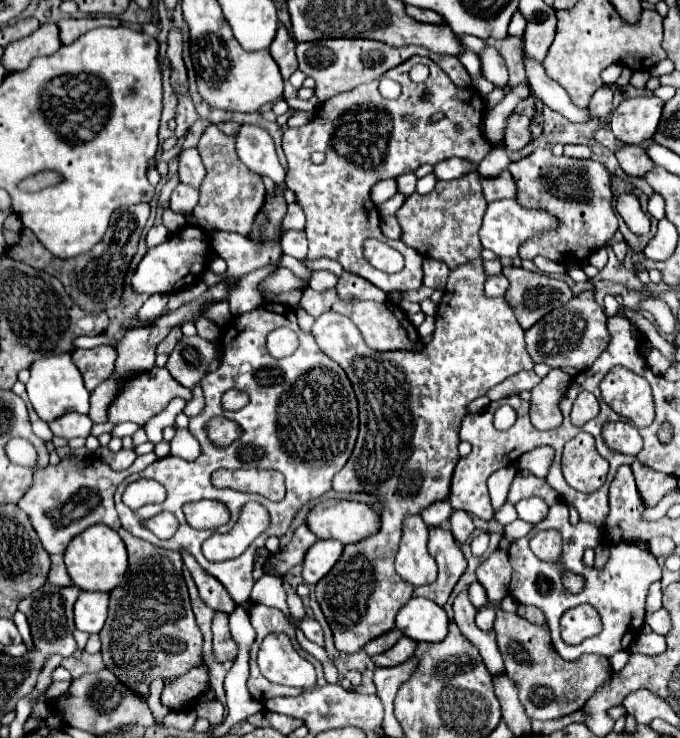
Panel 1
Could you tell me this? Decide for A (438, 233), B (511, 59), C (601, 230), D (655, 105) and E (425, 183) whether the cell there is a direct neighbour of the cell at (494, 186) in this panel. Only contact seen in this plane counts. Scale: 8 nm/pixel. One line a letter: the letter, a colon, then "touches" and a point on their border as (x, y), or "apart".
A: touches (482, 190)
B: apart
C: touches (513, 180)
D: apart
E: apart

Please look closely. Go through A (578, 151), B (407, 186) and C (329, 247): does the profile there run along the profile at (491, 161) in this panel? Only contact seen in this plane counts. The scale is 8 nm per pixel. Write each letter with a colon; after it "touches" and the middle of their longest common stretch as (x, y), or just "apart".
A: apart
B: apart
C: touches (486, 154)

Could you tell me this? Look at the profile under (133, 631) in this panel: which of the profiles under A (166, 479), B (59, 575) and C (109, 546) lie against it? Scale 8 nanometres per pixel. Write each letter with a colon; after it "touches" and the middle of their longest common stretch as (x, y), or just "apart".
A: touches (149, 541)
B: apart
C: touches (127, 560)

